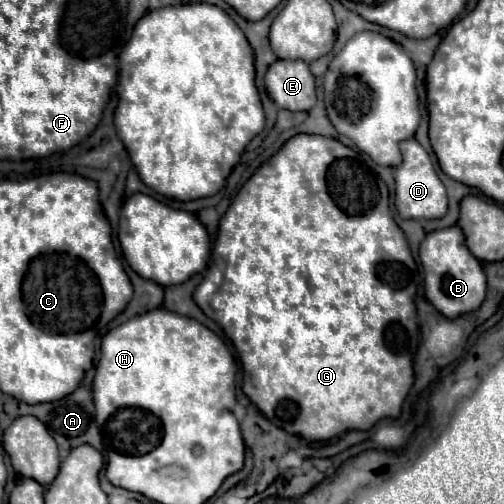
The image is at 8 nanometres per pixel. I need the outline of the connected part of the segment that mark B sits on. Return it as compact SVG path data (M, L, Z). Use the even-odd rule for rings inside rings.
M459 226L429 232L419 246L419 258L425 268L425 296L441 314L455 318L473 312L483 304L487 288L483 264L469 252L463 230Z

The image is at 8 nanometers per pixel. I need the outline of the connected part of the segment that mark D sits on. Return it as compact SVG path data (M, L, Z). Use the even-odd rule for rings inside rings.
M403 140L403 144L399 144L401 154L403 154L403 162L401 166L395 170L395 206L401 218L413 218L413 220L431 220L431 218L443 218L447 214L447 192L443 182L439 180L433 162L429 158L429 154L423 150L423 146L415 140Z

